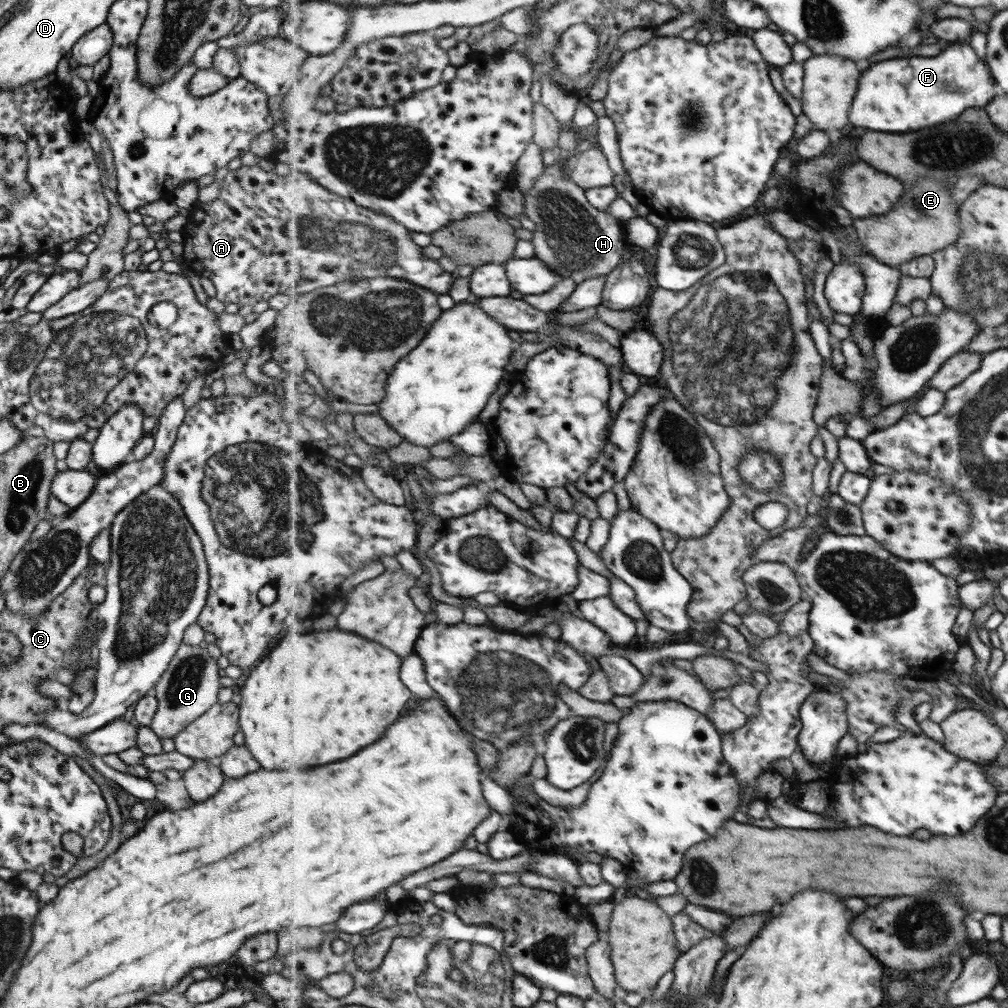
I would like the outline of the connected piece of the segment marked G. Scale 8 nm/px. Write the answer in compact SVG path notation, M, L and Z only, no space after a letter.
M183 643L178 646L167 668L151 688L157 708L149 729L158 739L173 739L187 724L193 722L213 704L218 703L217 693L221 686L217 669L217 663L209 656L205 648Z

